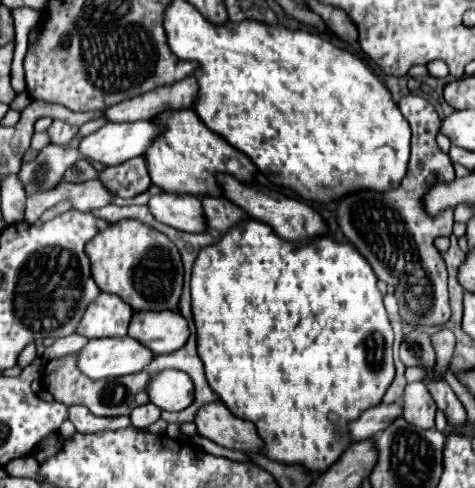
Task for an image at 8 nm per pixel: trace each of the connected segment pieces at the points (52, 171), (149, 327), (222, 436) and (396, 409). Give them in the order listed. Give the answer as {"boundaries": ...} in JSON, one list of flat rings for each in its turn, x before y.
{"boundaries":[[[50,144,40,150,40,154,32,160,22,164,18,176,26,186,26,192,32,190,46,190,58,184,58,180,64,176,64,172,80,160,80,154,76,150,64,150,62,146]],[[164,310,136,312,132,316,128,334,154,354,168,354,180,350,180,346,186,344,190,330,186,318,180,312]],[[212,402,200,408,194,420,198,434,224,446,240,452,262,454,262,438,256,434,252,422,232,416,232,412,222,402]],[[378,404,360,414,360,418,352,420,348,424,352,442,362,442,374,438,384,426,390,426,392,420,396,420,402,412,402,404]]]}

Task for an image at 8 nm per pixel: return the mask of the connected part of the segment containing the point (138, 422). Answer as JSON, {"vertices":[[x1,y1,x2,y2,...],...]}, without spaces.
{"vertices":[[154,404,138,406,138,408,132,410,132,414,130,414,130,420,132,420,132,426,134,426,134,428,146,428,146,426,154,424,158,418,160,418,160,408,154,406]]}

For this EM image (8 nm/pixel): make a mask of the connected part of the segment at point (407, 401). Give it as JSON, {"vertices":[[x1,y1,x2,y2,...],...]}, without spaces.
{"vertices":[[422,382,408,384,404,390,402,402,404,402,404,418,410,424,416,424,420,428,432,428,434,426,436,402]]}

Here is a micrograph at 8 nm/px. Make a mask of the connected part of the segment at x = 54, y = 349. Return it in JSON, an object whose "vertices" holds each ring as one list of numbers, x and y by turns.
{"vertices":[[72,334,72,336,66,336,66,338,58,338,50,348,44,350,44,358,46,360,54,360,54,358,62,358,66,354,74,354,86,342,88,342,88,338,84,338,80,334]]}

